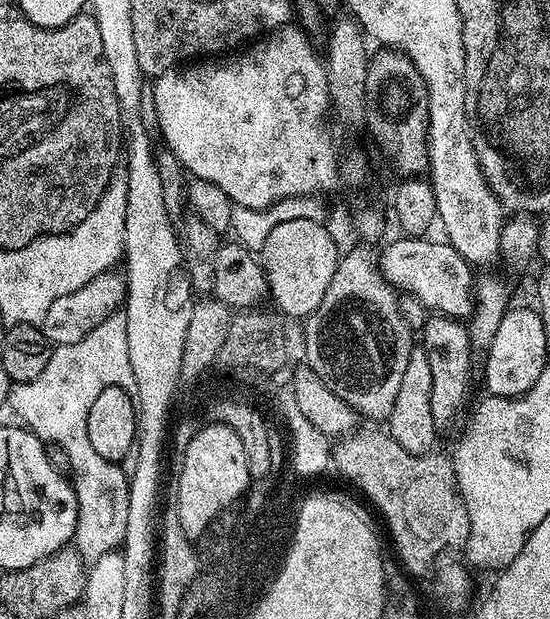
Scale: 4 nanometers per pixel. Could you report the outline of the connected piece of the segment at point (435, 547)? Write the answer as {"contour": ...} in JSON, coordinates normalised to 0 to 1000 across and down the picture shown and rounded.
{"contour":[[[647,695],[607,721],[602,742],[607,756],[667,800],[700,835],[718,890],[735,916],[755,929],[769,929],[793,914],[813,887],[836,889],[847,879],[851,821],[815,737],[787,729],[755,737],[736,729],[705,698],[693,696]]]}

